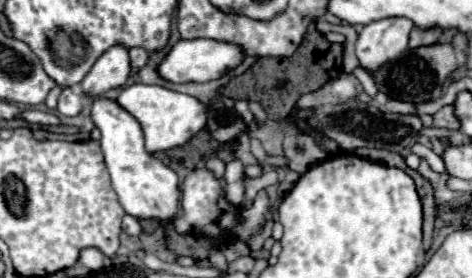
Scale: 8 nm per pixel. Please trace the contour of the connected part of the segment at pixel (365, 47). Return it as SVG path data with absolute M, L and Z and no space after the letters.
M405 17L379 19L365 25L355 45L361 67L367 71L377 71L385 63L395 61L407 49L411 29L413 23Z

